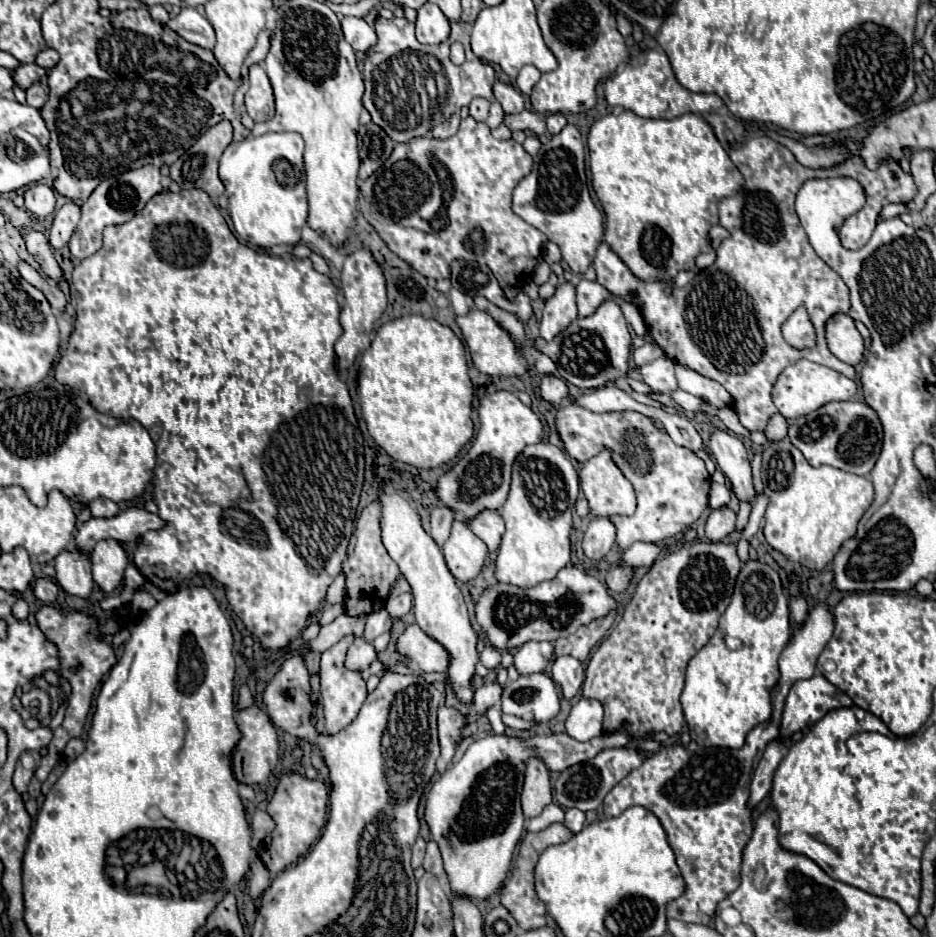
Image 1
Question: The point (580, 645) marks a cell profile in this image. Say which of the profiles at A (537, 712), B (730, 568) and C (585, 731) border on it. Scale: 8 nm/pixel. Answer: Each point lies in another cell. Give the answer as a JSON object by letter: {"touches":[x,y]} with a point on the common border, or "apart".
{"A":"apart","B":{"touches":[602,639]},"C":"apart"}

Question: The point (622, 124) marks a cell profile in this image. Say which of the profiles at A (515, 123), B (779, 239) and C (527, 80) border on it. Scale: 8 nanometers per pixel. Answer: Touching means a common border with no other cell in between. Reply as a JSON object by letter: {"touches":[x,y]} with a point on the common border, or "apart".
{"A":"apart","B":{"touches":[628,267]},"C":"apart"}

